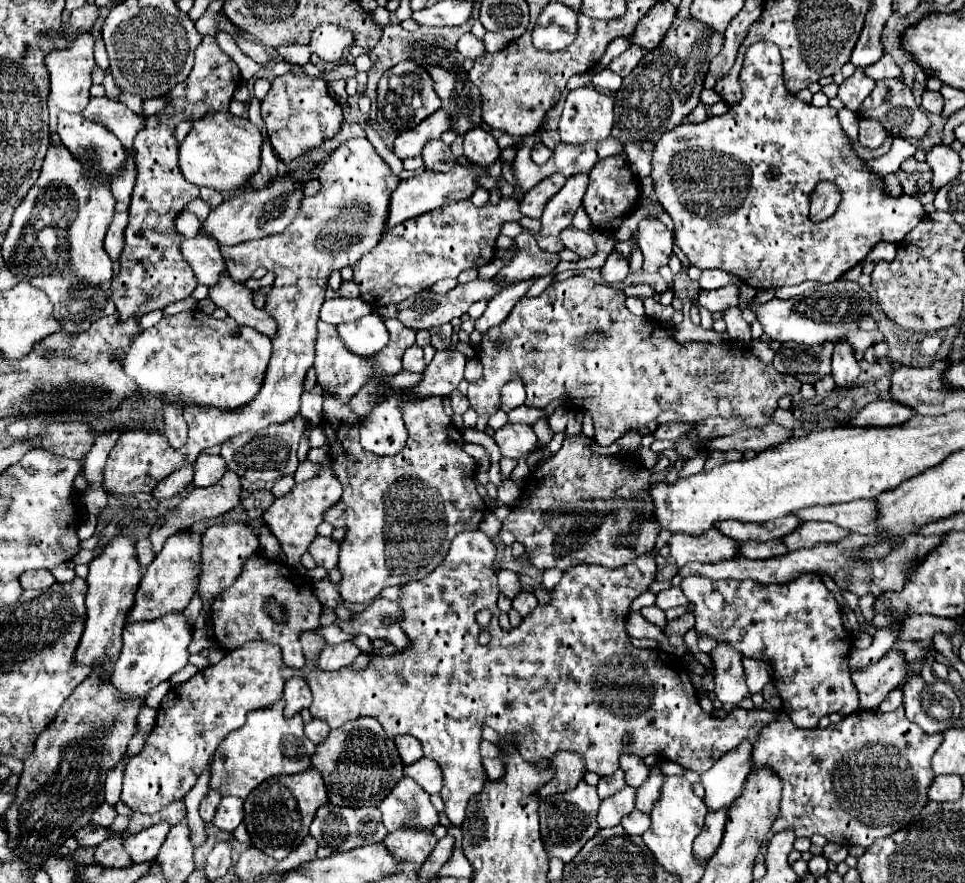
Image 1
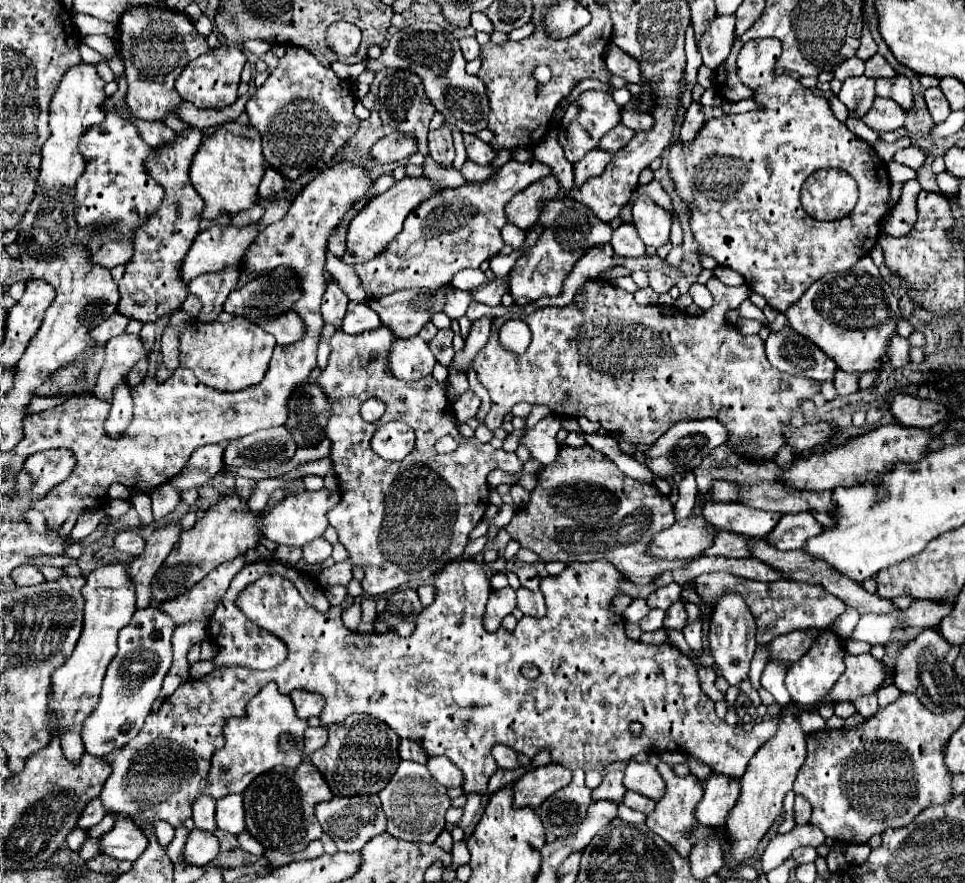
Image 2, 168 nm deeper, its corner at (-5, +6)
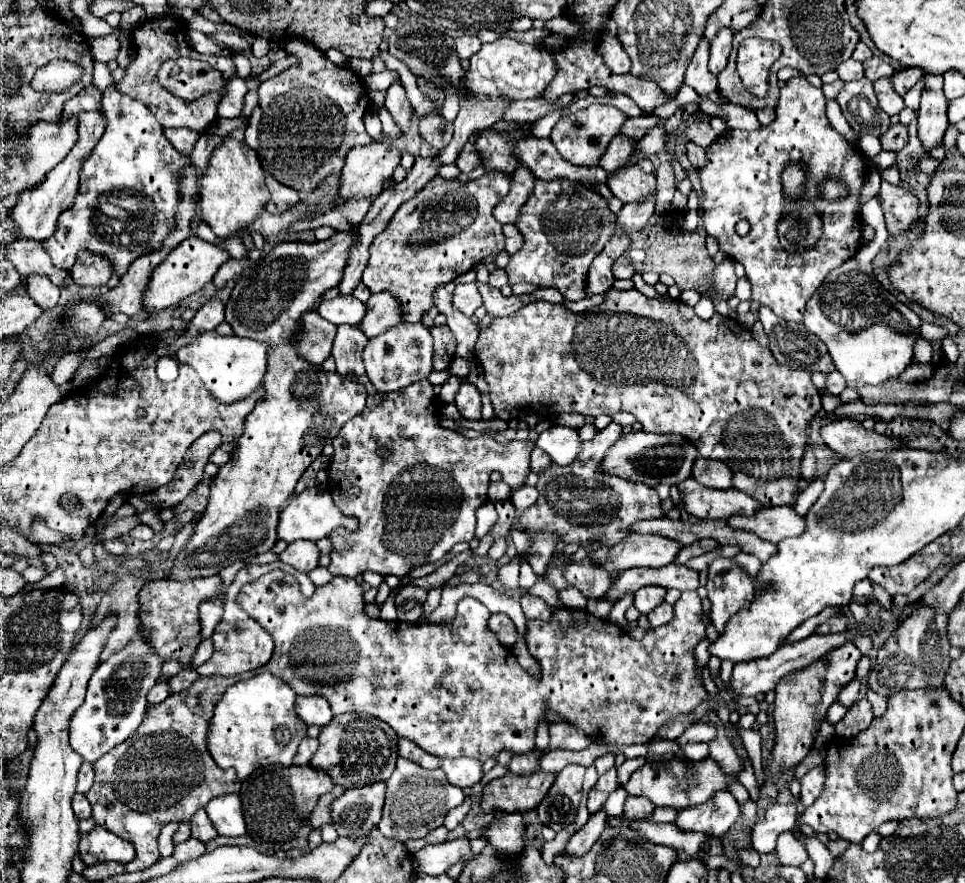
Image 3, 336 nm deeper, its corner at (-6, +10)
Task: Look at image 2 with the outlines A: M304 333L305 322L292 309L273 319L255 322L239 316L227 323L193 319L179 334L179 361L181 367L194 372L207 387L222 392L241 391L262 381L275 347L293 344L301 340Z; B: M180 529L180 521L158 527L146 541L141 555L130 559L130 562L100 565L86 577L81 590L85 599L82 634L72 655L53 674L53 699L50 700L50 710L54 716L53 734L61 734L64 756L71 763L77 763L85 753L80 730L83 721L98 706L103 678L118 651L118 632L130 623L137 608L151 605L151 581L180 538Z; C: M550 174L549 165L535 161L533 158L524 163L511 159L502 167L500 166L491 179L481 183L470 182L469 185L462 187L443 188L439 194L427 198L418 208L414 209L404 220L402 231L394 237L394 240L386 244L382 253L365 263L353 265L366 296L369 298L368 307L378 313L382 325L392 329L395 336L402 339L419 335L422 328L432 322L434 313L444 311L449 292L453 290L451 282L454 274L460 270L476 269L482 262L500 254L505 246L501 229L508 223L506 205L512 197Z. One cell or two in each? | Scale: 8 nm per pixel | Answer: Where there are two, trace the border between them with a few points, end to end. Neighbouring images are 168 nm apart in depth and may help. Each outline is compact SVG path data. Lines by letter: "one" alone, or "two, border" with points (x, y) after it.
A: two, border (254, 323), (269, 332), (274, 337), (277, 345)
B: two, border (129, 562), (128, 572), (134, 587), (135, 604), (137, 607)
C: two, border (450, 284), (444, 284), (432, 289), (425, 287), (403, 288), (377, 298), (369, 299)

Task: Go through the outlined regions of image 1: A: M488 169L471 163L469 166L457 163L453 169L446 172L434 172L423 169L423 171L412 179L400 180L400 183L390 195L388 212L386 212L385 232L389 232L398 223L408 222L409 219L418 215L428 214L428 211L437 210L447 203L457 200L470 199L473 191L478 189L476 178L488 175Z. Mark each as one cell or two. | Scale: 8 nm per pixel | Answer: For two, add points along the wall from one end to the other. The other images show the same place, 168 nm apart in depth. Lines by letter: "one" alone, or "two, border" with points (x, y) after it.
A: one

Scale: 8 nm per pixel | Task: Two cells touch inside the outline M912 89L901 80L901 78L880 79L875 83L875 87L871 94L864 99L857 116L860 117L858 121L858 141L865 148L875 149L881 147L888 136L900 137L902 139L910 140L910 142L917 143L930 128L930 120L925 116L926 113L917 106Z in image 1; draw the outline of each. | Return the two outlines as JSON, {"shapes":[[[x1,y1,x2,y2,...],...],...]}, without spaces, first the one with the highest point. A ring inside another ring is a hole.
{"shapes":[[[901,78,880,79,875,83,871,94,864,99,857,116,860,118,872,118,883,125,890,136,900,137,917,143,930,128,930,120,926,113,917,106,912,89]],[[860,118,858,121,858,141,865,148,875,149,881,147,888,138,888,133,883,125,872,118]]]}

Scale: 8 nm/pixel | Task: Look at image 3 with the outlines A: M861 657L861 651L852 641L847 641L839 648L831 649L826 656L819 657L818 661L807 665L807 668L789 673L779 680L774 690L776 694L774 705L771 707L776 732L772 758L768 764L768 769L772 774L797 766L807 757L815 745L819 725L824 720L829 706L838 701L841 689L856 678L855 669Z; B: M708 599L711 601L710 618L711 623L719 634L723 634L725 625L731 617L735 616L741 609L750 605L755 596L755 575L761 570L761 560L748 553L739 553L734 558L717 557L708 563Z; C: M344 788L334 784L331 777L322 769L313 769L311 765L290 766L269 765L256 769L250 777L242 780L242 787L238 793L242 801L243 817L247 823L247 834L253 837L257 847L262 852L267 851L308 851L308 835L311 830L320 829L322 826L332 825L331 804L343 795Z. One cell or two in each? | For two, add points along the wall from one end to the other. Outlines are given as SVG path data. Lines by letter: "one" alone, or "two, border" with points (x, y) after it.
A: one
B: two, border (733, 559), (744, 568), (754, 577)
C: two, border (334, 784), (316, 801), (310, 812), (309, 821), (313, 828)

